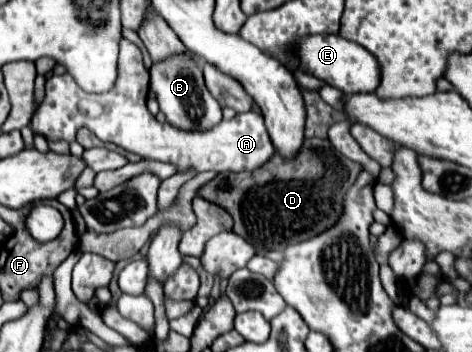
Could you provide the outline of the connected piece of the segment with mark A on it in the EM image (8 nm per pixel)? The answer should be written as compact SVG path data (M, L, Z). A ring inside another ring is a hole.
M121 39L119 51L119 79L115 81L115 85L109 89L109 93L85 93L75 79L69 77L69 73L63 75L51 75L45 84L45 99L39 105L37 113L33 115L31 121L31 129L35 133L41 133L47 139L65 139L65 141L75 141L75 133L81 127L87 127L89 131L93 131L101 141L113 141L119 147L123 147L125 151L133 151L137 155L141 155L143 159L155 159L155 161L163 161L163 163L171 163L177 167L177 173L181 171L189 171L193 169L195 173L201 171L243 171L243 169L259 169L259 165L265 165L275 149L273 143L269 139L269 133L265 129L263 117L259 113L247 111L247 113L239 113L235 115L231 121L221 121L215 129L211 131L181 131L171 127L169 123L159 123L153 115L149 115L147 111L147 91L149 91L149 71L143 67L143 59L141 59L141 51L137 45L133 45L127 39Z

